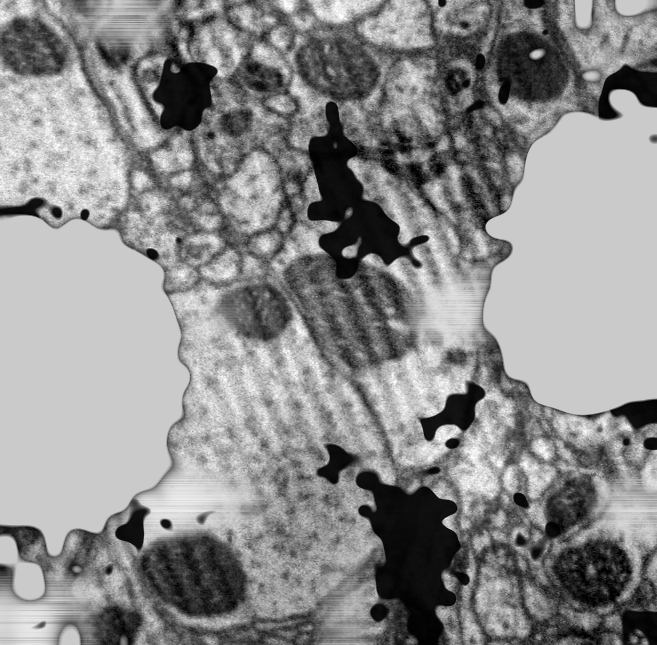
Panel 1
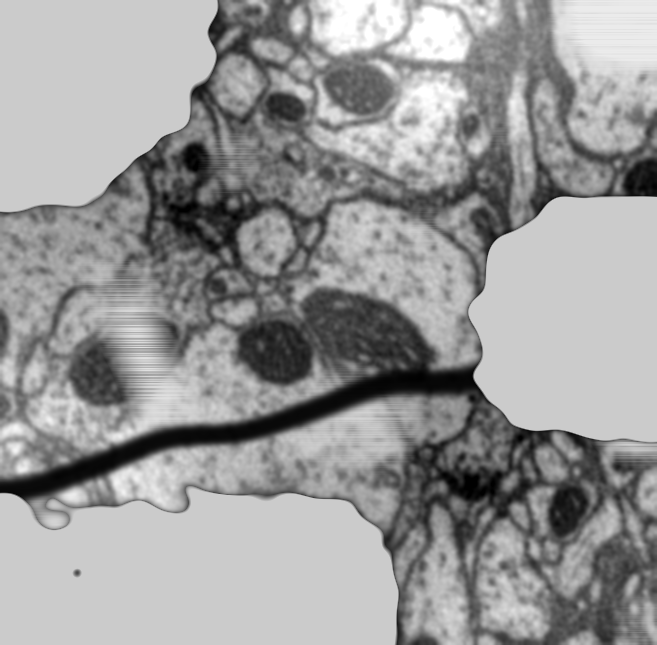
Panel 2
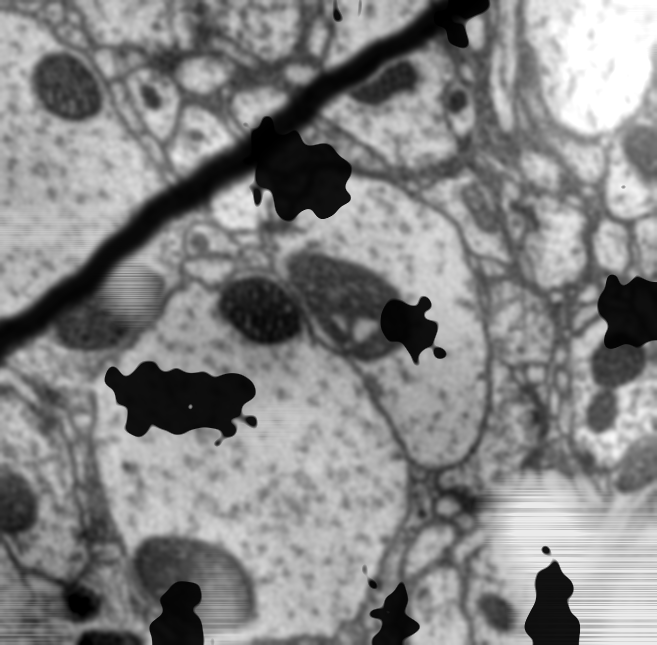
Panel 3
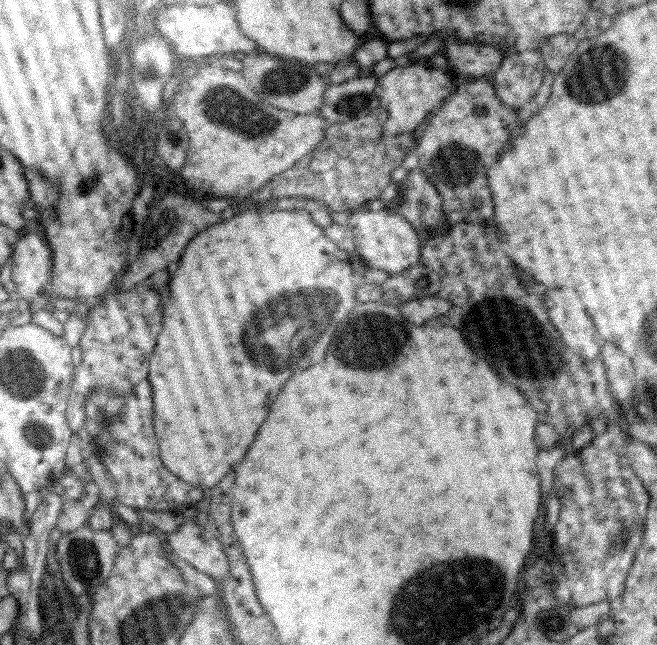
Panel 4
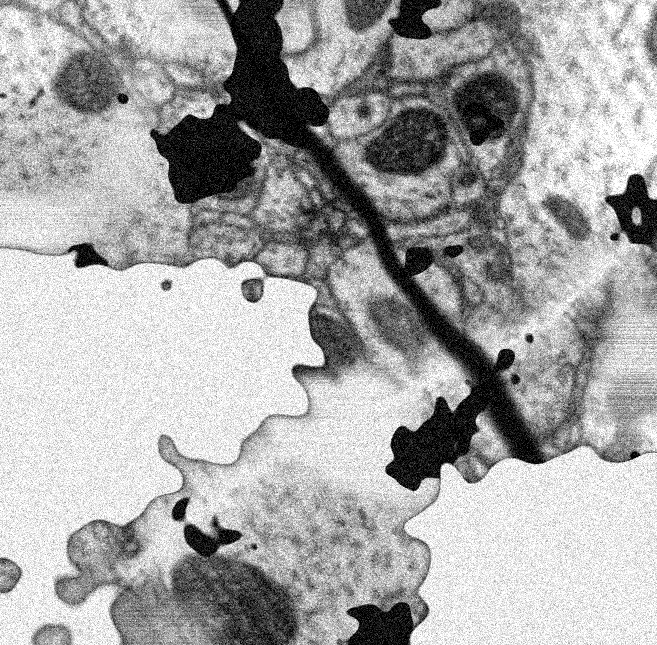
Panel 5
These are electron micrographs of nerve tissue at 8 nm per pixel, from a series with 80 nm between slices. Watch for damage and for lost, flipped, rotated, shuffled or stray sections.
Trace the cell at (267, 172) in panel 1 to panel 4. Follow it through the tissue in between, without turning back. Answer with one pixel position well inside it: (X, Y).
(382, 241)

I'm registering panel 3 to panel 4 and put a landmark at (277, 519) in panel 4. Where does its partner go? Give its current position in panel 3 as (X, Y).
(369, 506)

